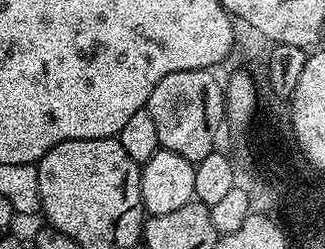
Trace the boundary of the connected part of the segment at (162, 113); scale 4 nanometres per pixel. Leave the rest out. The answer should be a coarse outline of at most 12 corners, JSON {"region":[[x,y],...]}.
{"region":[[170,72],[146,107],[161,147],[194,164],[217,149],[224,87]]}

